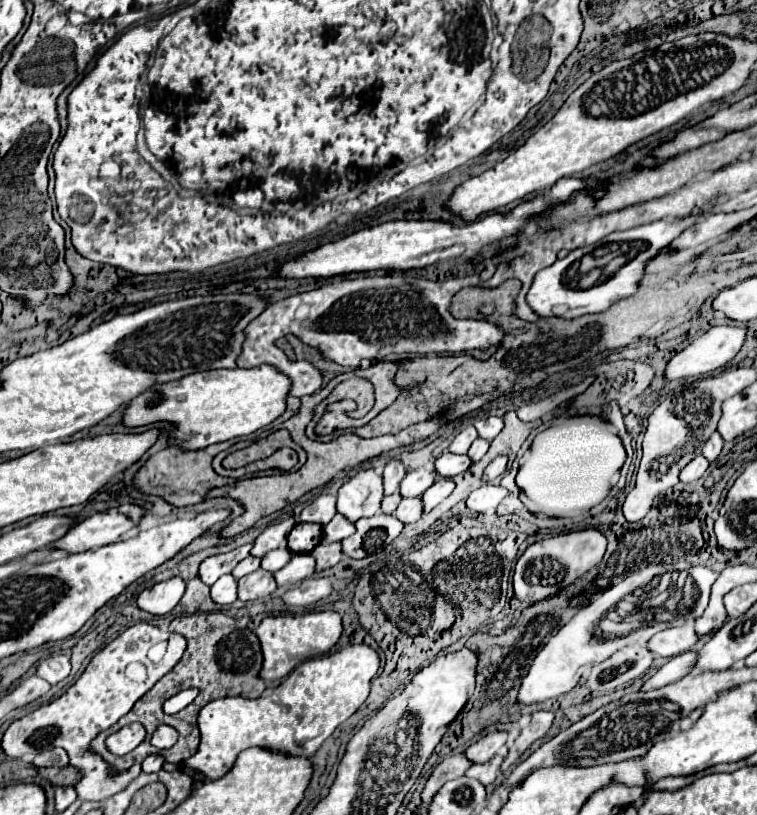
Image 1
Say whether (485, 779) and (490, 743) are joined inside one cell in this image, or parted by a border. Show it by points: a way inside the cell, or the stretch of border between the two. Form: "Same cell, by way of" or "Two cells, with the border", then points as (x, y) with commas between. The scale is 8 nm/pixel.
Two cells, with the border (471, 765), (484, 764), (488, 762), (490, 759), (492, 759), (496, 754), (500, 753)

